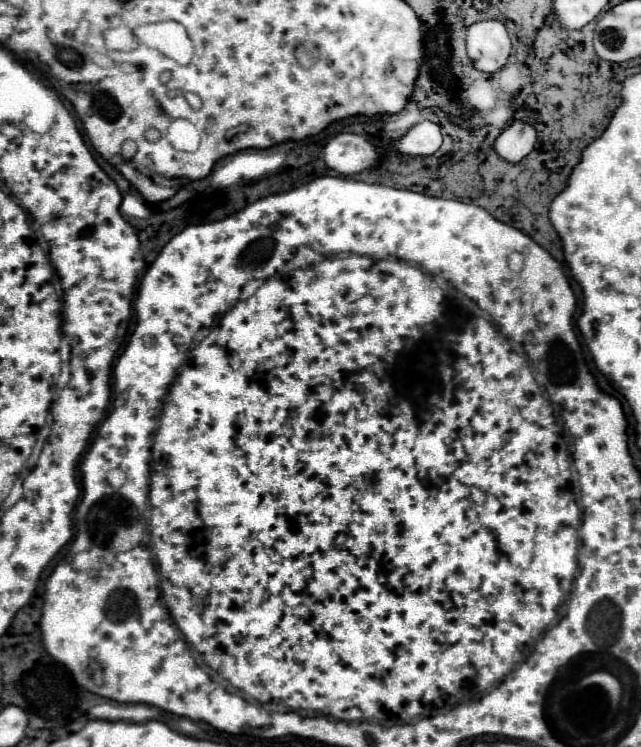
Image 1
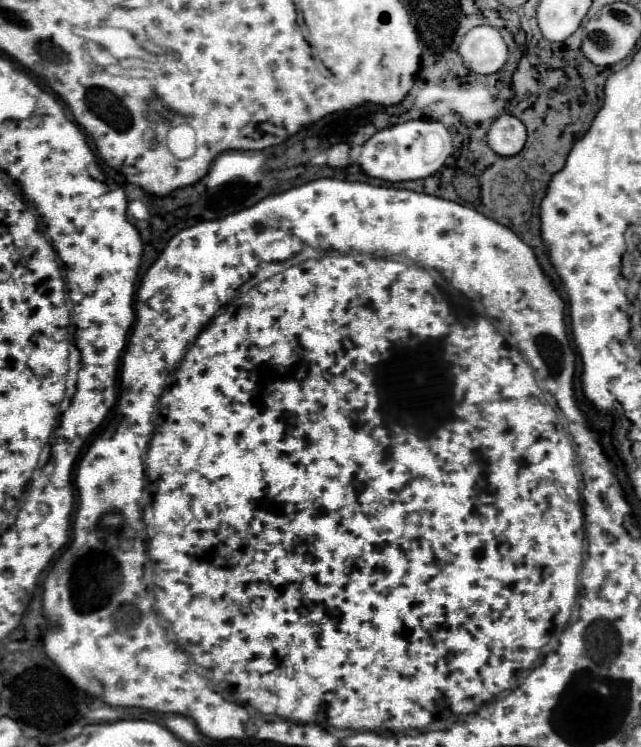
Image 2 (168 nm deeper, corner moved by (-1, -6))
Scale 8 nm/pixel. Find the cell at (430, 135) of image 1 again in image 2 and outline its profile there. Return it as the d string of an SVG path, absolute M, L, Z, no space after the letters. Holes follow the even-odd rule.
M409 120L409 122L375 132L361 146L357 162L361 170L371 178L377 178L383 182L405 182L405 180L419 180L419 178L433 176L445 164L451 152L453 152L451 134L441 122Z

